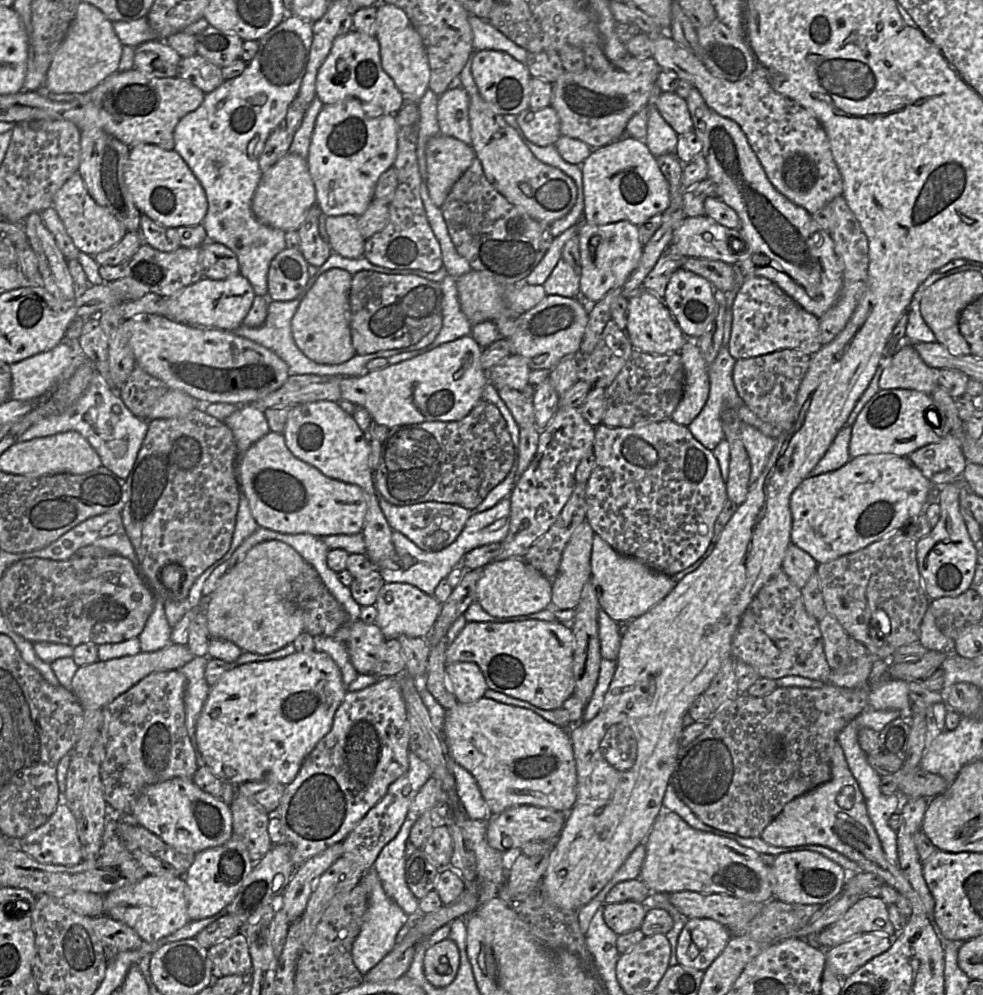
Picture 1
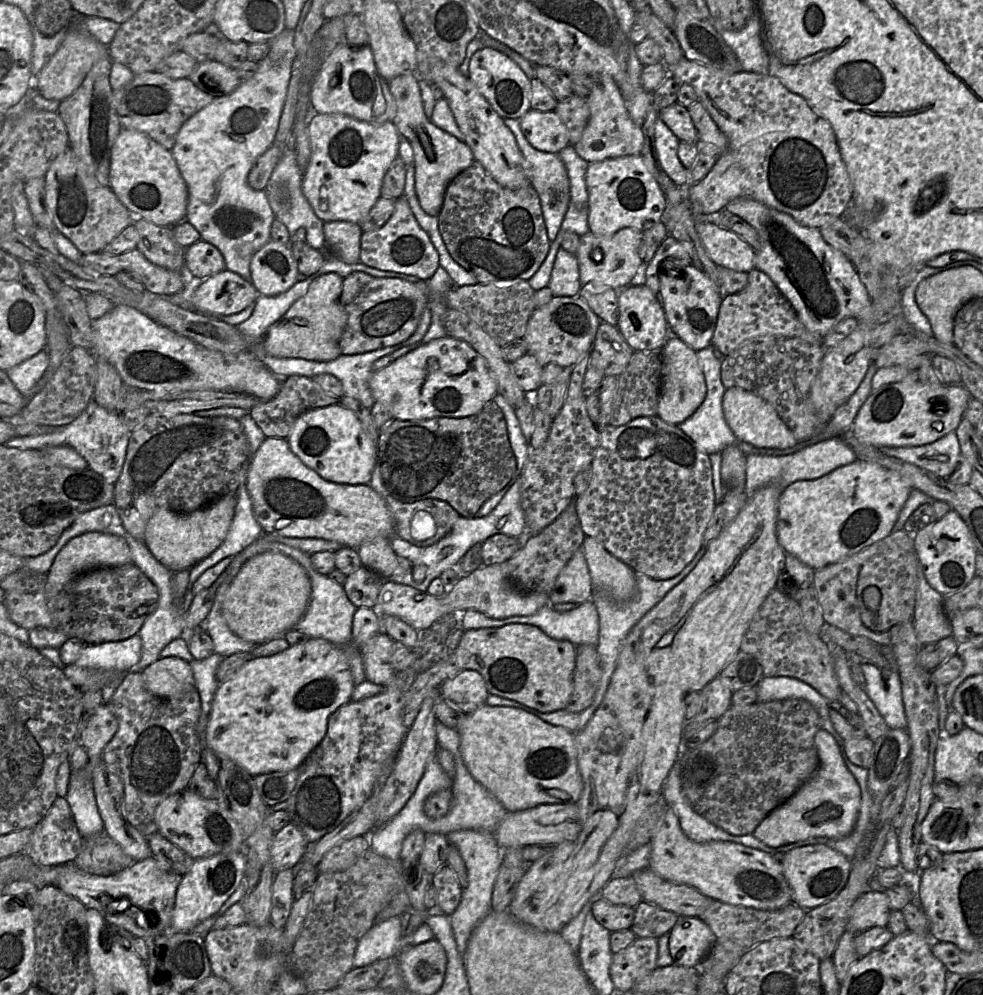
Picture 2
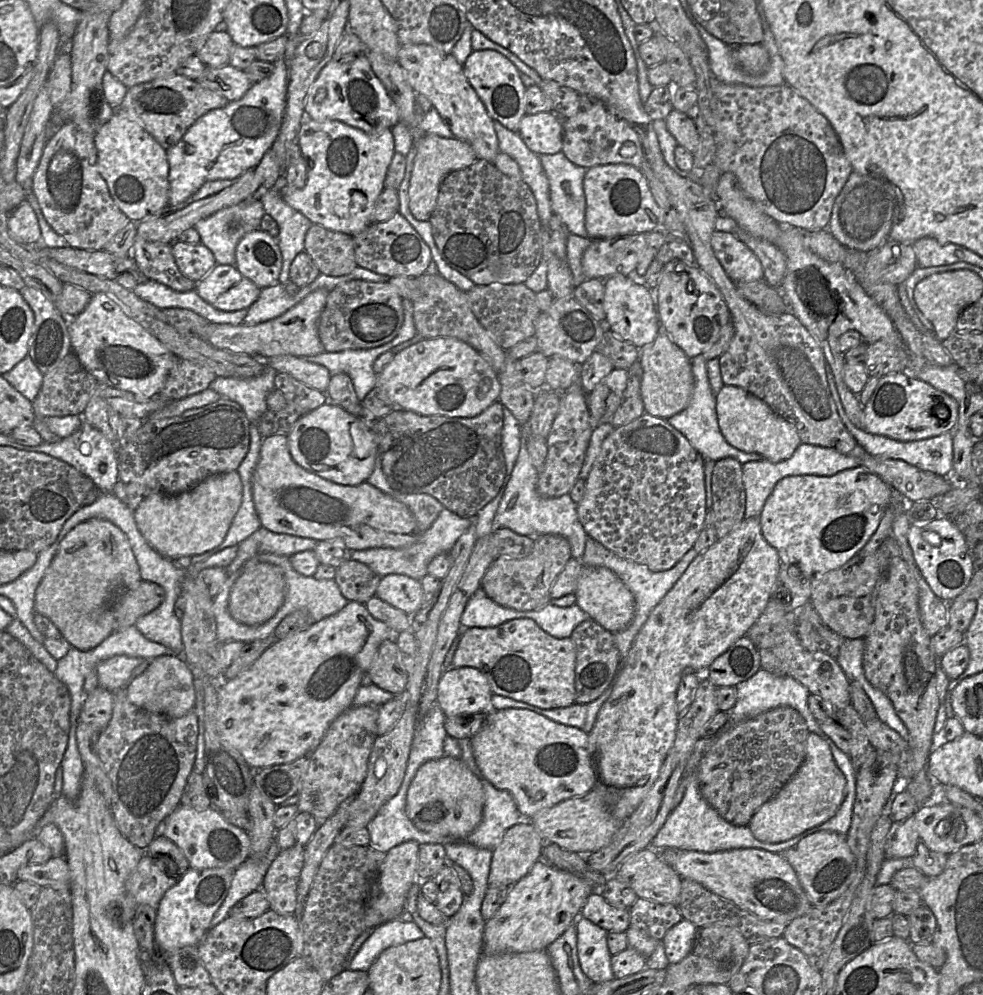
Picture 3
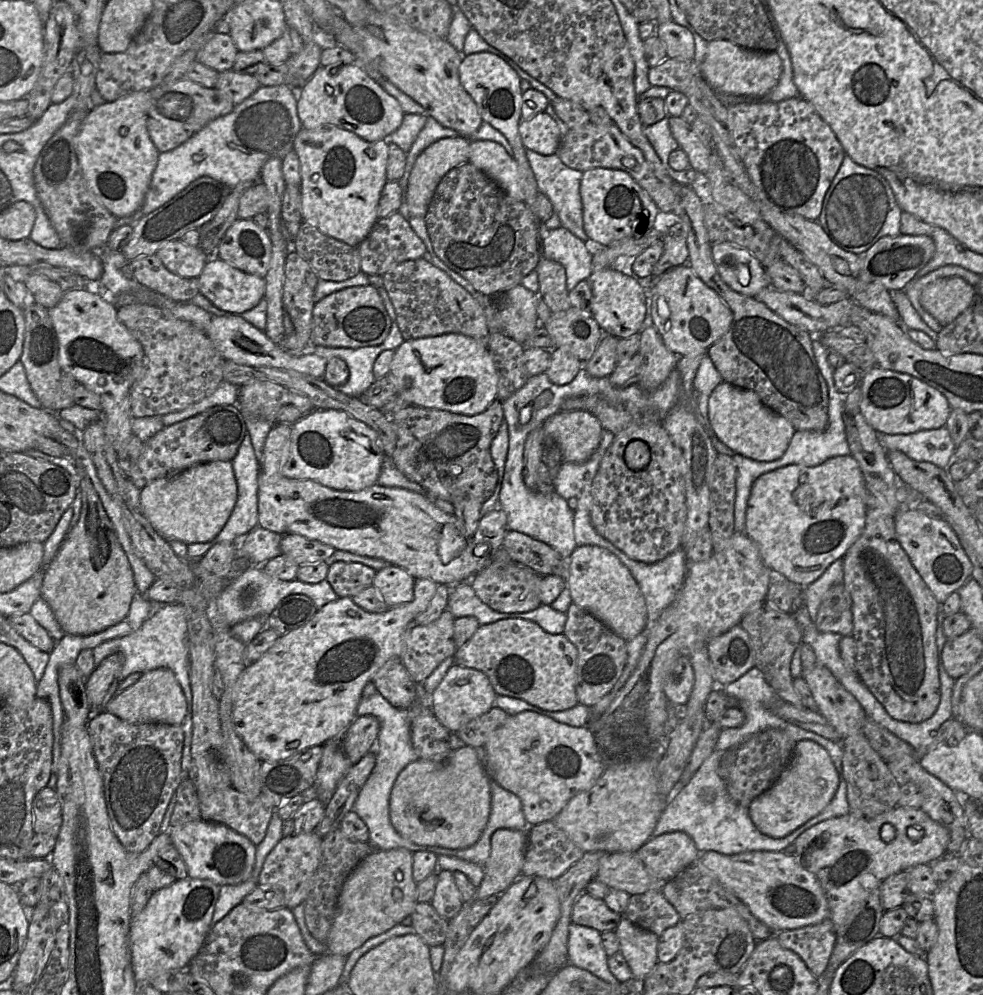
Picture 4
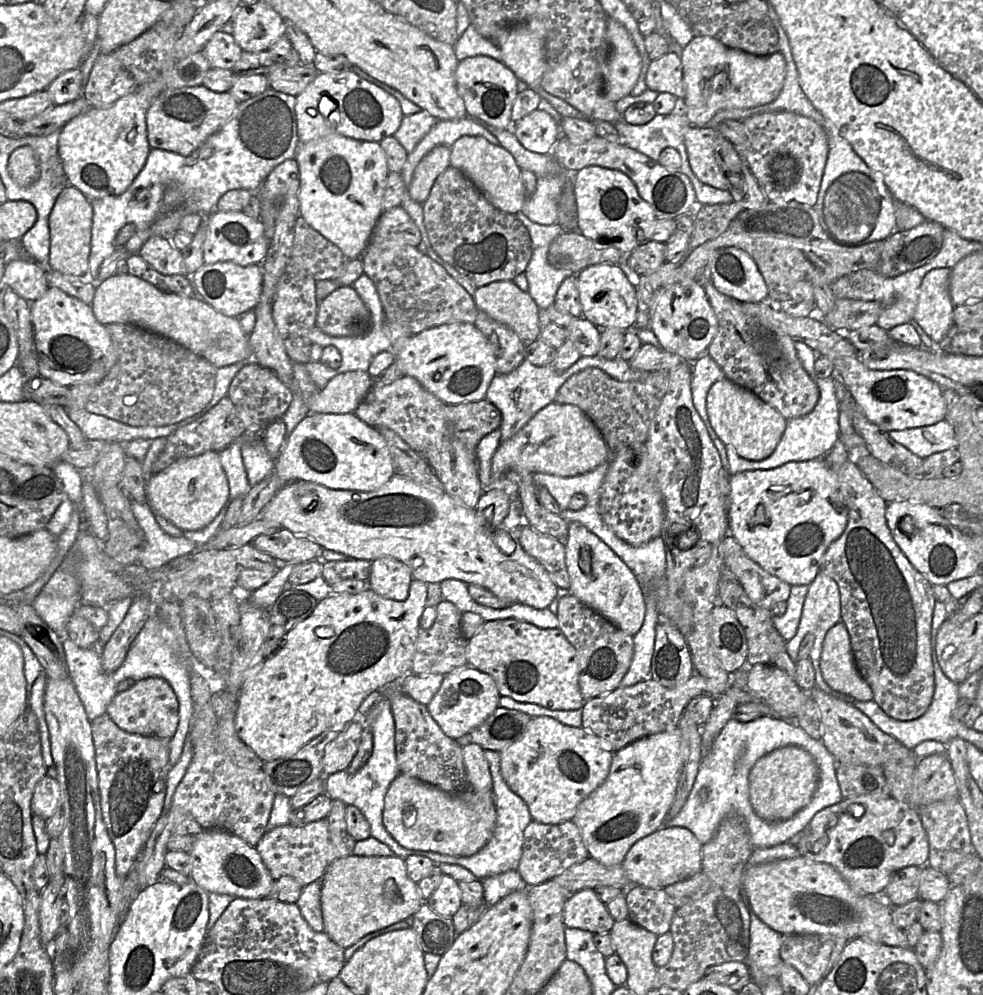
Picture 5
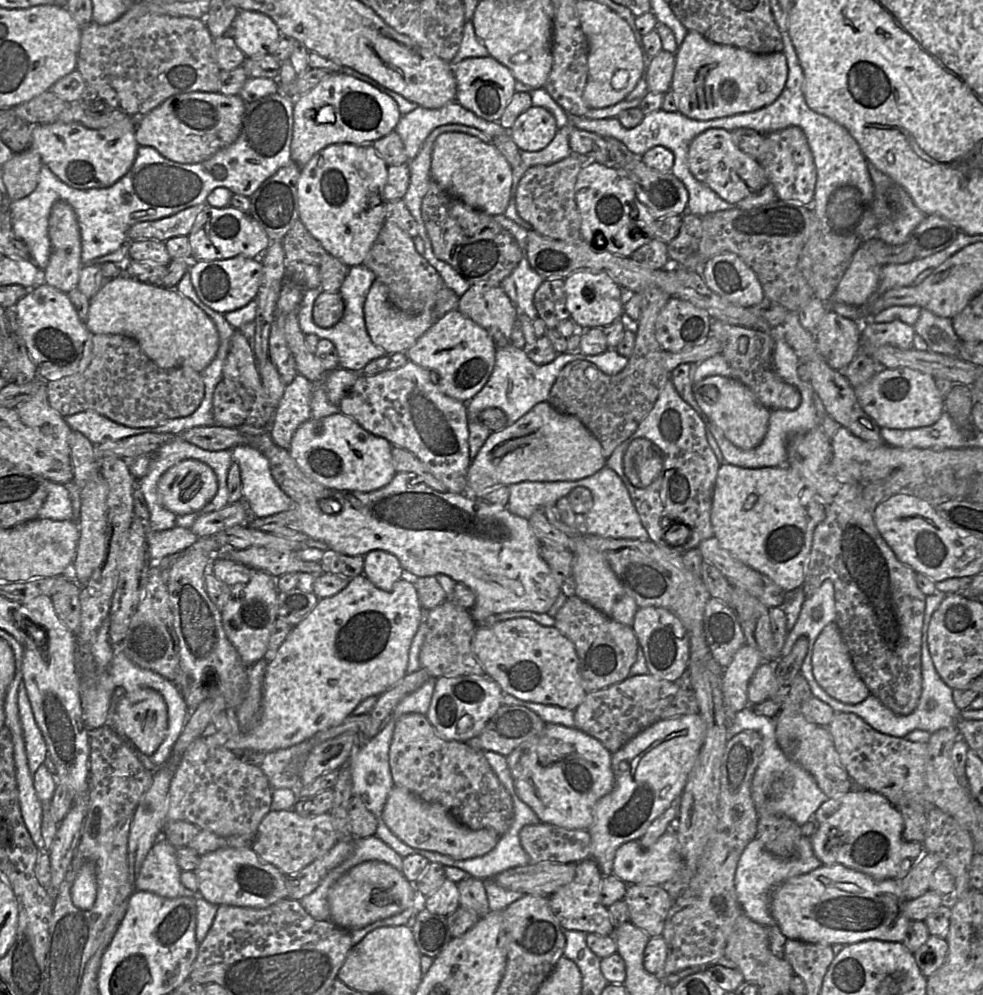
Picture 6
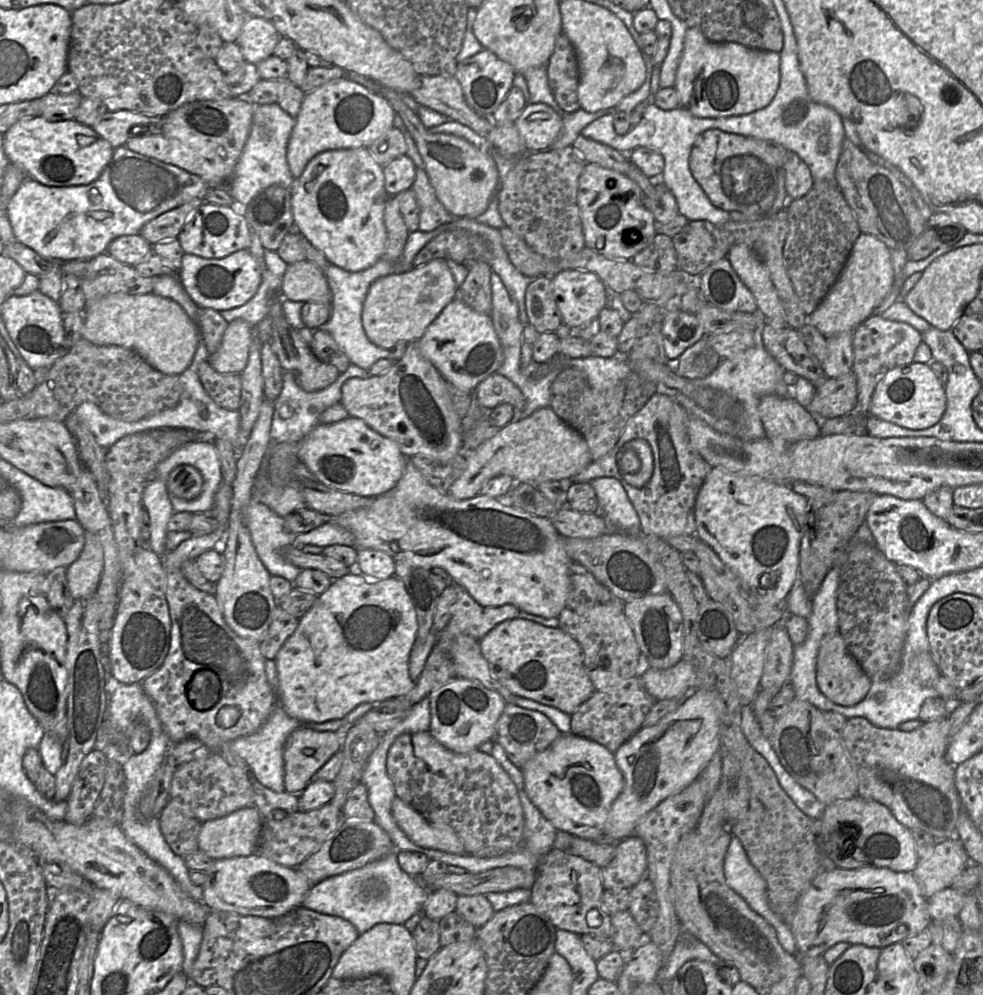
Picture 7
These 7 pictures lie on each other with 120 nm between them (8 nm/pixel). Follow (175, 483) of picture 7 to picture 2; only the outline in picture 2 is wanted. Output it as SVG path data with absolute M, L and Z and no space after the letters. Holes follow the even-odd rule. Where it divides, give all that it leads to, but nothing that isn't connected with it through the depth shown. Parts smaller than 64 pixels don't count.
M225 494L190 513L160 509L147 522L144 542L154 557L172 572L189 569L222 544L231 525L236 505L237 495Z

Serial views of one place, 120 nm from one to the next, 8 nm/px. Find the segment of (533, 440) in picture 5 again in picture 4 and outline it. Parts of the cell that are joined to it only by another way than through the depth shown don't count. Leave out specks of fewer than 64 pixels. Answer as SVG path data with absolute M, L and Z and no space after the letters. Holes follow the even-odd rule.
M583 410L559 411L542 424L547 440L560 450L563 462L583 463L597 450L603 428L599 420Z

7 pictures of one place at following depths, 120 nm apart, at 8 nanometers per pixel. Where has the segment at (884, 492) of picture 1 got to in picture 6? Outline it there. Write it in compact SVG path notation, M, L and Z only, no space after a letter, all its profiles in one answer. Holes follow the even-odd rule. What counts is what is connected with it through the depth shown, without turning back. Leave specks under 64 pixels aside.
M720 464L713 491L713 536L732 556L772 579L784 592L801 588L816 526L825 518L818 494L788 465L742 468Z

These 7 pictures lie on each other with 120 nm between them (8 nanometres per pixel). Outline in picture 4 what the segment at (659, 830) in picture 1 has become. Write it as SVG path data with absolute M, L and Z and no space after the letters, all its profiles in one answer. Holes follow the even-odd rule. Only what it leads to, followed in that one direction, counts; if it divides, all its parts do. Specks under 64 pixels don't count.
M714 851L701 852L692 864L711 873L735 894L752 915L774 933L818 924L829 919L829 906L817 878L798 860L785 852L750 851L724 855Z

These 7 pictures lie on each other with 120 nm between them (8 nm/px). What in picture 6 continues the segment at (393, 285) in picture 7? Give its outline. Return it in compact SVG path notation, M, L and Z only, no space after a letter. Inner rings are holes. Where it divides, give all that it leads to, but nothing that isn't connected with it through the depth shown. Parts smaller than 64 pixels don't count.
M377 278L367 294L364 316L366 329L372 342L383 348L388 355L407 351L437 320L432 310L413 313L394 305L389 299L387 287Z

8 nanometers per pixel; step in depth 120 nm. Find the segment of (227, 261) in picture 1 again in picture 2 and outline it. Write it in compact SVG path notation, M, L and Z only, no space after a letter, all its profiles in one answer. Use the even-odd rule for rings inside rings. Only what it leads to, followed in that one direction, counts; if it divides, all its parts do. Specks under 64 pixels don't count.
M202 239L185 248L185 266L193 276L201 279L207 279L226 269L220 250Z

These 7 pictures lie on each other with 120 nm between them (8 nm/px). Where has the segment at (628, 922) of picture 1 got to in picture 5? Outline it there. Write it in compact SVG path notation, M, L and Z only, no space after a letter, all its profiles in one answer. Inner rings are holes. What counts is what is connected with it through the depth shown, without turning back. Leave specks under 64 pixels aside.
M584 888L570 894L564 903L565 927L578 928L593 934L609 933L614 922L606 904L599 899L593 888Z

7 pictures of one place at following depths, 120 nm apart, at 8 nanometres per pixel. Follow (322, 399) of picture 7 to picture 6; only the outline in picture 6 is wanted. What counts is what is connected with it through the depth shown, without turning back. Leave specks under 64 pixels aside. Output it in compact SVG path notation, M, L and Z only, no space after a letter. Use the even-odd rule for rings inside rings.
M297 374L284 390L268 427L272 440L280 447L289 449L297 428L311 418L310 402L315 384Z

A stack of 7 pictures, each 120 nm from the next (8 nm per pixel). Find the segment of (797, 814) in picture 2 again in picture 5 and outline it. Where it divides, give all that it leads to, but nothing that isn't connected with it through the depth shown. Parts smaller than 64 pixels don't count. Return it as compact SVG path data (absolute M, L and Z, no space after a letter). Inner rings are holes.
M795 745L778 748L757 760L749 772L751 806L766 821L786 820L808 804L818 778L818 767L809 752Z

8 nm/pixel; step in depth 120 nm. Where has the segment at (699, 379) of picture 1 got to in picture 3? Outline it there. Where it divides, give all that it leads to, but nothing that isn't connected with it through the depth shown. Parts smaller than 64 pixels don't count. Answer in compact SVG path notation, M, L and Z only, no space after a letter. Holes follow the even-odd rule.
M663 327L659 328L659 333L652 343L640 348L639 362L643 371L640 390L645 412L667 420L684 410L694 389L690 359L671 340Z

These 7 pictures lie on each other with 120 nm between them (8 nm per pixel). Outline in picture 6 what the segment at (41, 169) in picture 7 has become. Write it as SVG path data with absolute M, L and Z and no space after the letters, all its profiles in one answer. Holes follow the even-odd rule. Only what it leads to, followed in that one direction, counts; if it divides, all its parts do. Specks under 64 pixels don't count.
M126 117L101 129L90 129L79 123L55 121L37 124L32 129L31 148L61 181L78 189L107 188L122 178L132 167L139 145L136 122Z

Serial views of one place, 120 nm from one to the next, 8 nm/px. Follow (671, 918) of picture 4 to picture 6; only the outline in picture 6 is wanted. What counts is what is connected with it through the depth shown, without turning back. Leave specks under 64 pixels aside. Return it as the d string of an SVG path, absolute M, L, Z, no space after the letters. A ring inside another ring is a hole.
M629 884L624 901L633 925L647 933L650 938L662 935L667 914L674 904L663 886Z

